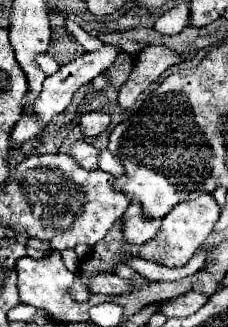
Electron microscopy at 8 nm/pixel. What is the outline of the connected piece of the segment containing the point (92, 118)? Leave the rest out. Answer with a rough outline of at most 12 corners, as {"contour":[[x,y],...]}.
{"contour":[[88,112],[80,118],[84,136],[100,136],[110,126],[104,112]]}

